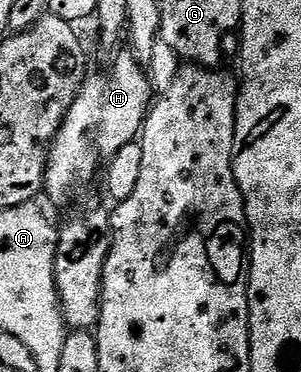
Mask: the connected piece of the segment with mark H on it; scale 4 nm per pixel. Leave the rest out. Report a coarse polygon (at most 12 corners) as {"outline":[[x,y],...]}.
{"outline":[[123,53],[84,77],[47,157],[45,194],[69,205],[140,137],[148,71]]}

